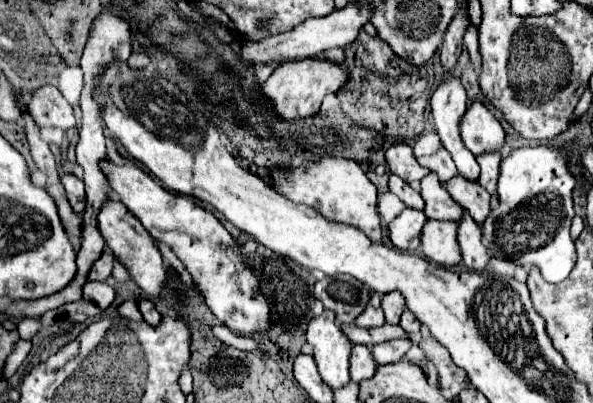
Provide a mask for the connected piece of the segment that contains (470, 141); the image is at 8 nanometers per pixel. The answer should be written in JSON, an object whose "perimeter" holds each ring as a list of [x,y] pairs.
{"perimeter":[[[473,100],[467,106],[459,130],[465,148],[471,150],[475,156],[487,150],[499,150],[505,140],[505,132],[499,120],[493,116],[483,100]]]}

